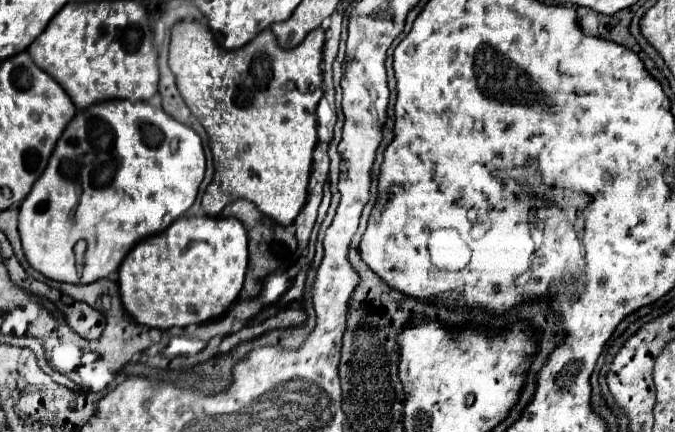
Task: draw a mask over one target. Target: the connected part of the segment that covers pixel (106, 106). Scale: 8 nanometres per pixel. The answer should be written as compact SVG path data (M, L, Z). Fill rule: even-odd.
M118 99L78 111L62 133L46 171L20 205L18 227L28 263L44 277L62 283L94 283L96 279L110 277L134 245L158 235L192 207L204 179L204 167L206 159L200 137L150 103ZM80 239L88 243L88 249L82 273L76 273L74 245Z

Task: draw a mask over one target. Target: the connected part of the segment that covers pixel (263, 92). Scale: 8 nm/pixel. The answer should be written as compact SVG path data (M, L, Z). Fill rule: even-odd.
M180 21L172 27L170 41L170 69L184 103L192 115L202 123L210 137L214 155L214 179L202 197L206 215L216 217L222 209L236 201L252 201L264 215L276 219L280 225L292 225L302 211L308 197L308 177L312 169L312 151L316 145L316 107L322 99L322 45L324 29L314 29L294 49L282 49L270 29L262 31L248 45L236 51L224 51L212 37L208 25L200 21ZM292 83L292 89L286 85Z

